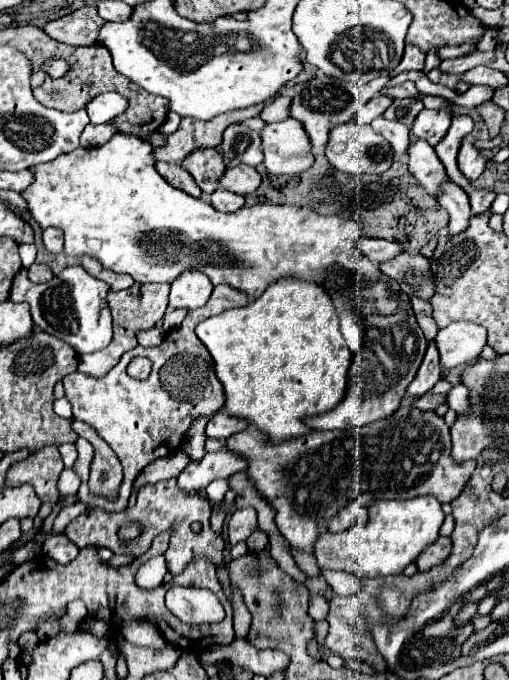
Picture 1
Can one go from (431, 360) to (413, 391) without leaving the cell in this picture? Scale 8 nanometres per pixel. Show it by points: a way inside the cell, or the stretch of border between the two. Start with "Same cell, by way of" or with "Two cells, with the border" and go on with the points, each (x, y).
Same cell, by way of (423, 377)

